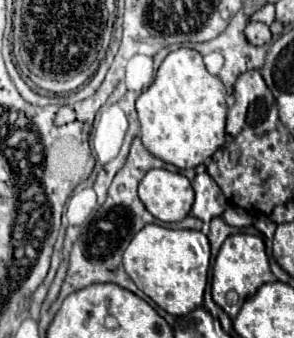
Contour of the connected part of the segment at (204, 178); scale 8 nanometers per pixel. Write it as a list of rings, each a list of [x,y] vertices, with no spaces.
[[[198,171],[198,175],[192,181],[192,187],[196,193],[196,199],[192,205],[194,217],[208,223],[214,217],[220,217],[224,213],[224,209],[228,207],[228,199],[222,195],[220,187],[206,171]]]

